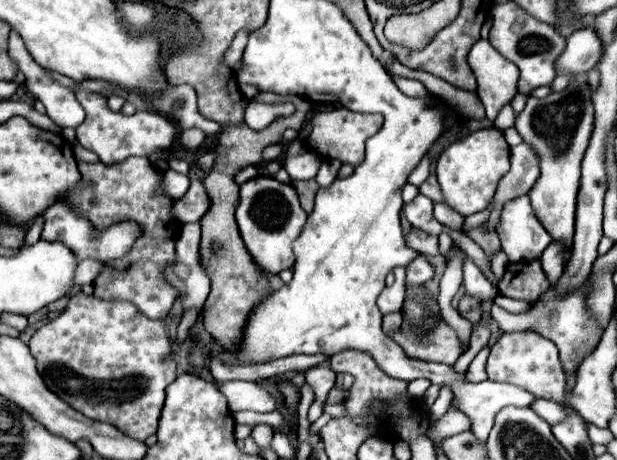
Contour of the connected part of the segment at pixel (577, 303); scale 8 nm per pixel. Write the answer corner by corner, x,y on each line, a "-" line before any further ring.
588,281
564,295
564,297
556,297
556,293
552,291
552,287
540,297
538,303
534,303
534,307
528,311
528,313
520,313
520,315
512,315
496,305
492,305
492,319
498,323
498,327
502,331
526,331
526,329
534,329
538,331
542,337
550,339
556,343
556,347
560,349
560,361
568,373
568,379
570,379
570,385
572,385
572,373
576,371
576,367
580,365
580,361
598,345
600,341
600,329
598,329
598,323
594,319
588,317
586,313
586,285

